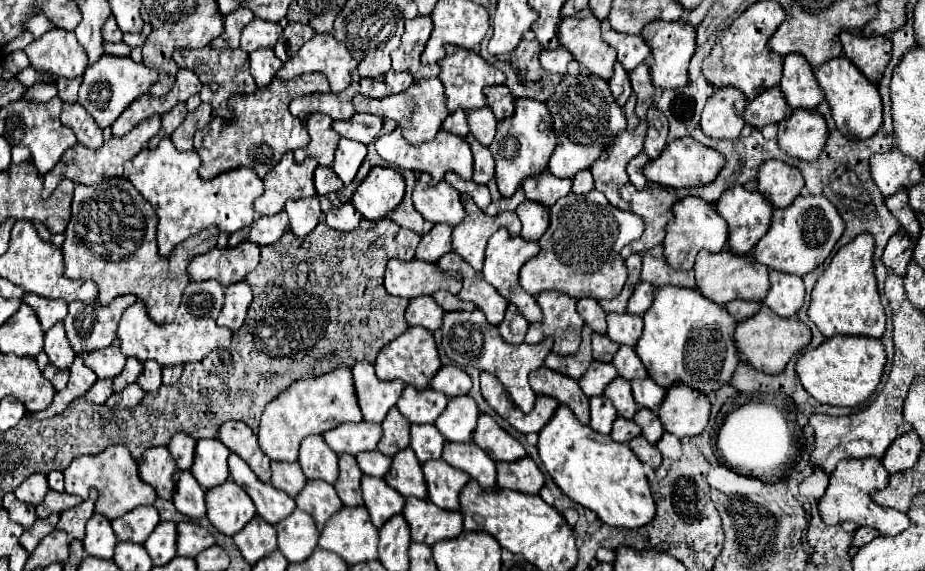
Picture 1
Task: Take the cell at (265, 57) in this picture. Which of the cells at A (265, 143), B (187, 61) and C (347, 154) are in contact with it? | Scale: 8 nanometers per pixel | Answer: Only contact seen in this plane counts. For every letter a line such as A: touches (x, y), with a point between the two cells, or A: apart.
A: touches (268, 84)
B: touches (251, 71)
C: apart

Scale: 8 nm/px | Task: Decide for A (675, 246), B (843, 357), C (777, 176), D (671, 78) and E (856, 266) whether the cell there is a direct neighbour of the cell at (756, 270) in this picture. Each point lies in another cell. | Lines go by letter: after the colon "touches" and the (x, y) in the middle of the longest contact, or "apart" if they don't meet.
A: touches (708, 251)
B: apart
C: apart
D: apart
E: apart

